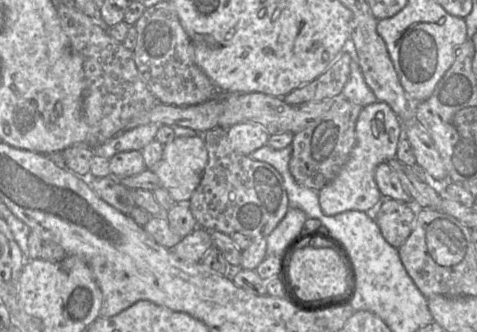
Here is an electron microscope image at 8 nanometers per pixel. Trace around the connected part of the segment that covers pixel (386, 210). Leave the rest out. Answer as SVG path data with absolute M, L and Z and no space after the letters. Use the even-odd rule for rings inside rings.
M384 198L375 221L384 239L394 248L399 248L410 235L415 219L414 205Z

